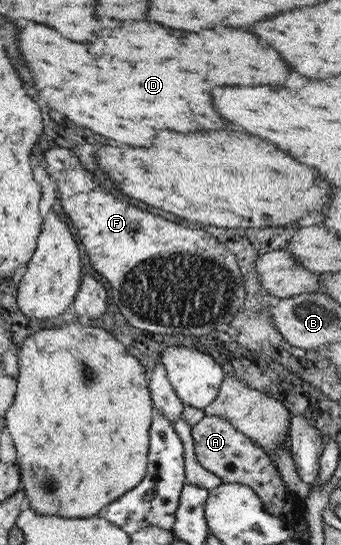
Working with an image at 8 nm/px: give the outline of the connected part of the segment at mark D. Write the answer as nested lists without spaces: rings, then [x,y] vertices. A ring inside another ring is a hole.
[[[103,18],[101,20],[103,28],[105,26],[113,26],[113,34],[109,36],[97,36],[93,42],[87,42],[87,44],[79,44],[79,42],[69,42],[67,38],[63,38],[59,32],[51,32],[51,28],[43,28],[41,24],[27,24],[25,28],[21,28],[19,36],[17,36],[17,48],[35,80],[35,90],[37,94],[49,104],[49,108],[61,112],[67,120],[71,120],[73,124],[79,124],[83,128],[89,128],[91,132],[95,134],[101,134],[105,138],[111,138],[111,140],[117,140],[117,142],[123,142],[123,144],[131,144],[131,146],[147,146],[151,140],[153,140],[153,130],[175,130],[175,132],[181,132],[181,134],[187,134],[187,132],[199,132],[199,130],[223,130],[227,120],[221,118],[215,108],[213,108],[213,94],[211,90],[213,88],[250,88],[250,86],[283,86],[287,74],[289,74],[289,66],[285,66],[285,62],[279,58],[279,54],[263,44],[263,40],[257,40],[255,34],[249,34],[249,32],[241,32],[241,30],[233,30],[233,28],[215,28],[215,30],[203,30],[199,34],[195,32],[181,32],[181,30],[171,30],[171,28],[163,28],[159,24],[151,24],[151,22],[135,22],[135,20],[109,20],[109,18]],[[71,60],[71,90],[69,90],[69,76],[65,74],[65,66],[67,62]]]

